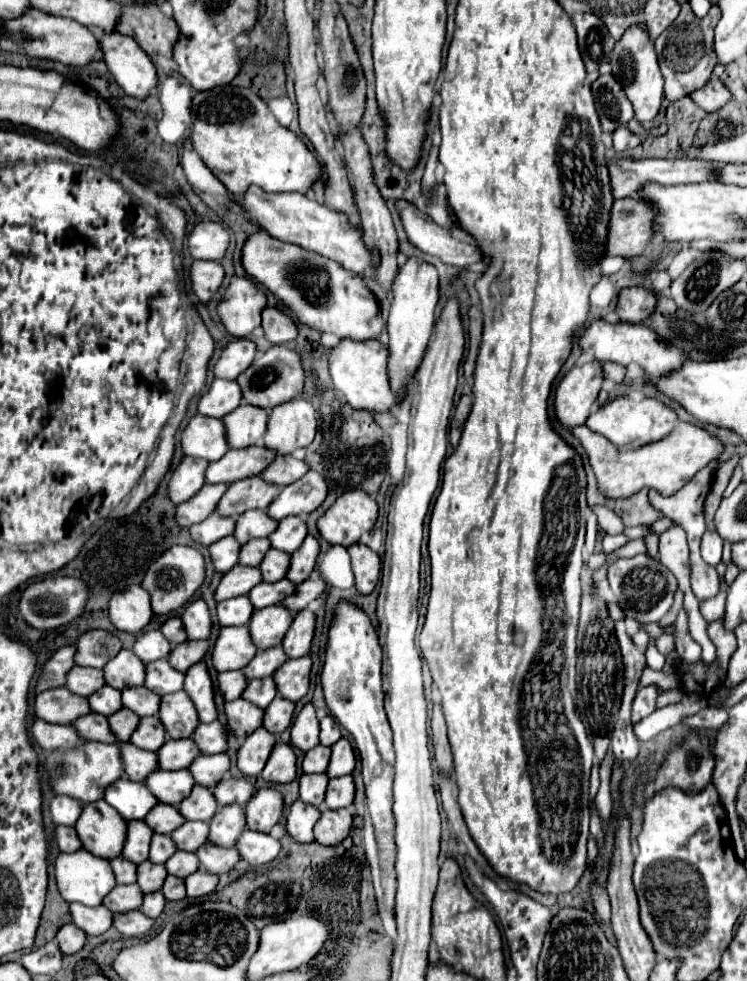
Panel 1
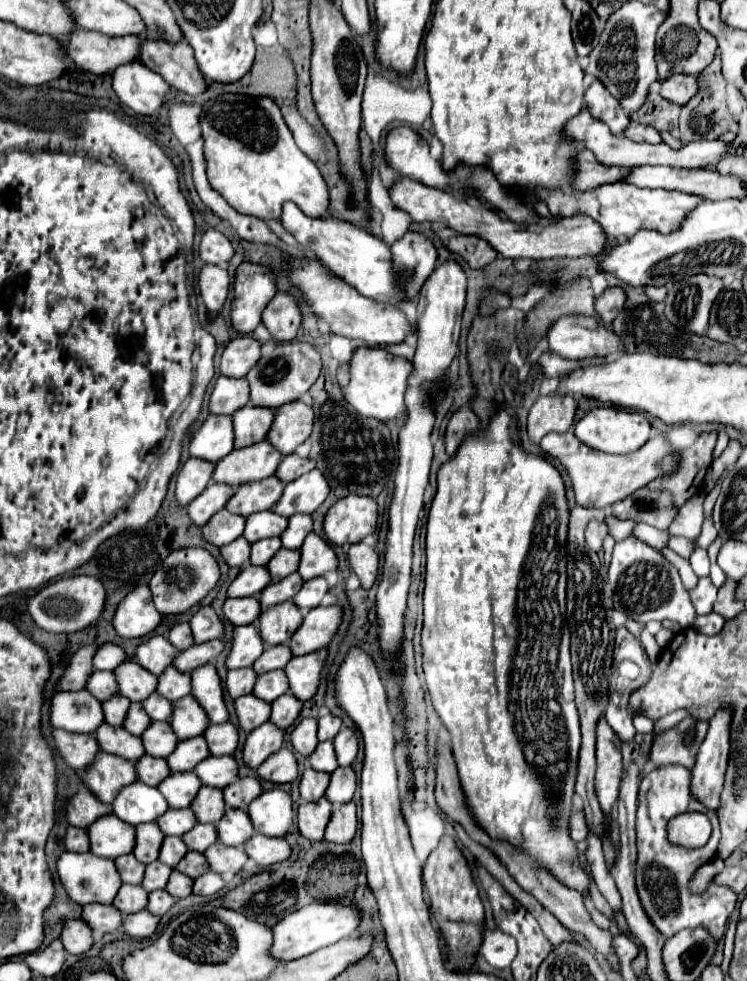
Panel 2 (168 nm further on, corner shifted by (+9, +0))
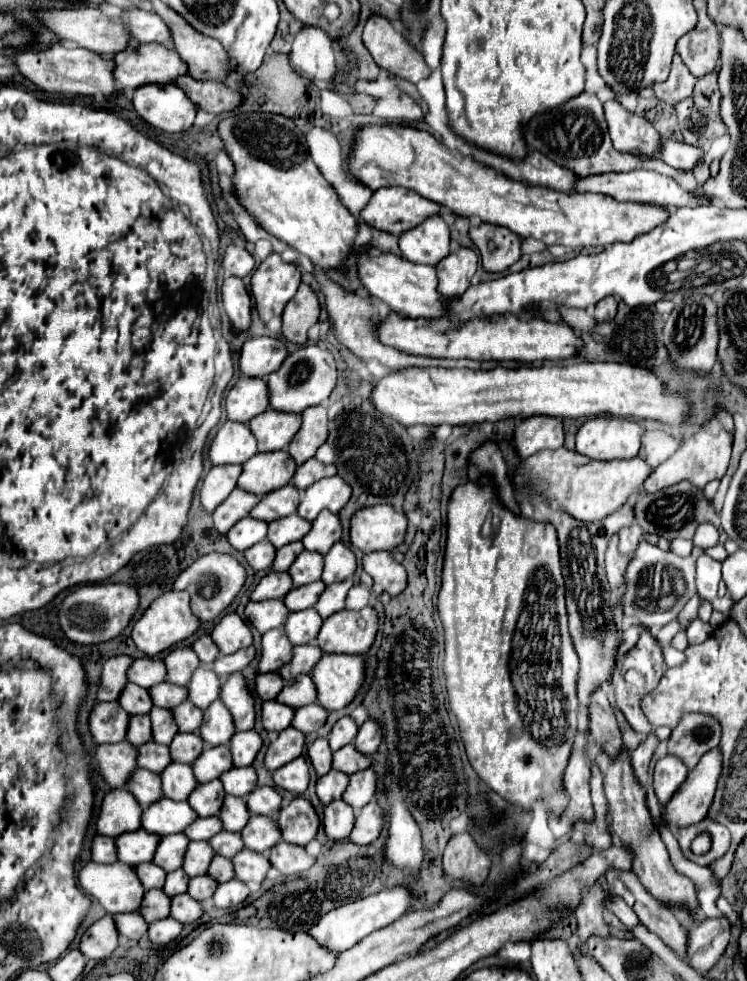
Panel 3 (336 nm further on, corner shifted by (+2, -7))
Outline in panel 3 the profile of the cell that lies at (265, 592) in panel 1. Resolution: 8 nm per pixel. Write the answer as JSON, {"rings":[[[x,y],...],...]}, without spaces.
{"rings":[[[314,581],[310,585],[302,585],[302,587],[294,587],[284,603],[290,611],[300,611],[300,609],[310,609],[314,607],[314,603],[318,601],[318,597],[322,595],[322,591],[326,589],[326,585],[322,581]]]}

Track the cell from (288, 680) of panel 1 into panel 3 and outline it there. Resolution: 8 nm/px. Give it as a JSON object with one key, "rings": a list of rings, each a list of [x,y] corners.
{"rings":[[[324,653],[312,671],[312,679],[318,689],[318,703],[324,709],[344,709],[364,685],[366,659],[362,655]]]}

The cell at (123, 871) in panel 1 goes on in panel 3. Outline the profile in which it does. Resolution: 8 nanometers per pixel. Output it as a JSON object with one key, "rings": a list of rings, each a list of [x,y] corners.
{"rings":[[[140,863],[136,865],[136,873],[144,885],[144,889],[154,889],[154,887],[162,887],[166,881],[166,871],[154,863]]]}

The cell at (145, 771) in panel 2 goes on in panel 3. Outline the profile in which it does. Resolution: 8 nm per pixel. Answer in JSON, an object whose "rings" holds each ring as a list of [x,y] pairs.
{"rings":[[[186,763],[168,765],[160,775],[160,779],[162,779],[162,789],[166,797],[174,801],[188,801],[192,789],[198,785],[192,767]]]}

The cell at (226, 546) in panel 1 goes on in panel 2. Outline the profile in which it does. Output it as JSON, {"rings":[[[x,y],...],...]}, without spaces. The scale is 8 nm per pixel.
{"rings":[[[241,536],[235,542],[221,546],[219,552],[227,566],[247,566],[249,564],[249,548],[251,548],[251,544]]]}

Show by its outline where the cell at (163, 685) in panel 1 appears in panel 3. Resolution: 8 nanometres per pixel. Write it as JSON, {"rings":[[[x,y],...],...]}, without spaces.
{"rings":[[[202,663],[194,671],[192,681],[188,685],[188,691],[190,691],[188,701],[198,705],[200,709],[208,709],[208,705],[220,697],[220,689],[222,689],[222,683],[216,677],[216,673],[210,669],[210,665]]]}

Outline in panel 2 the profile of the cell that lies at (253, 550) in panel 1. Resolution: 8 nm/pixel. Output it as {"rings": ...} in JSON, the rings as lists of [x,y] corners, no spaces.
{"rings":[[[279,538],[259,540],[259,542],[251,544],[251,558],[249,558],[249,560],[251,560],[253,566],[265,566],[279,548],[281,548]]]}

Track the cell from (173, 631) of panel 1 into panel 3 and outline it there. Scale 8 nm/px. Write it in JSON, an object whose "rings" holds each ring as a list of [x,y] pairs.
{"rings":[[[206,635],[200,637],[200,639],[196,639],[194,645],[192,645],[192,649],[194,649],[194,653],[198,655],[198,659],[200,659],[202,663],[214,663],[216,657],[220,655],[218,647],[214,645],[214,641],[212,641],[210,637],[206,637]]]}

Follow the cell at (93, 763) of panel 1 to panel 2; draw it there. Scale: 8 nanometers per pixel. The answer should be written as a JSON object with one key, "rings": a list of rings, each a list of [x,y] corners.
{"rings":[[[99,752],[95,756],[95,762],[81,776],[81,782],[103,804],[109,804],[123,786],[127,786],[135,780],[137,780],[137,776],[135,776],[133,762],[119,758],[115,754],[105,754],[105,752]]]}

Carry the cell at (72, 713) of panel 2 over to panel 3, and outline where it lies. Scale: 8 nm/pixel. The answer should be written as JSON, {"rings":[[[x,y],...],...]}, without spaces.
{"rings":[[[98,703],[90,715],[90,731],[96,743],[120,743],[126,739],[130,715],[116,703]]]}

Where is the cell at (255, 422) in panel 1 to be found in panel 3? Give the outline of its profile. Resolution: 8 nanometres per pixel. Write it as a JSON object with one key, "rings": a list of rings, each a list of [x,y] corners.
{"rings":[[[266,409],[250,421],[250,431],[256,437],[260,451],[280,451],[290,445],[300,425],[300,415]]]}

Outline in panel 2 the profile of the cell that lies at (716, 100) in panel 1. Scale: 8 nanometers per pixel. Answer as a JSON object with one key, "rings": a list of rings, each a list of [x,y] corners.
{"rings":[[[673,74],[661,84],[661,96],[679,106],[685,106],[695,96],[695,90],[699,90],[697,76],[687,74]]]}

